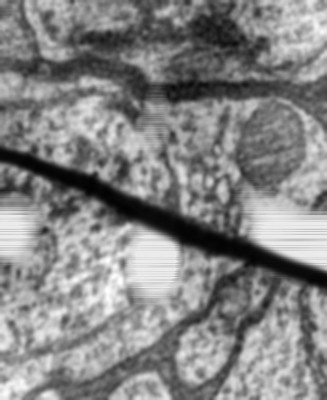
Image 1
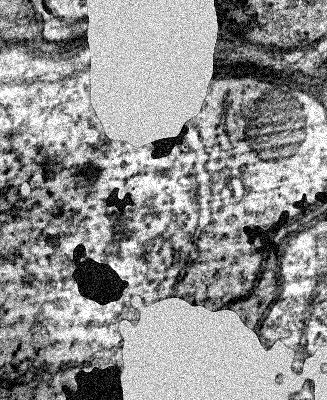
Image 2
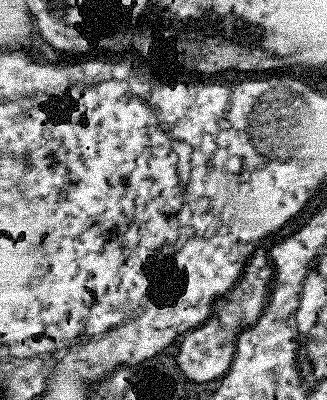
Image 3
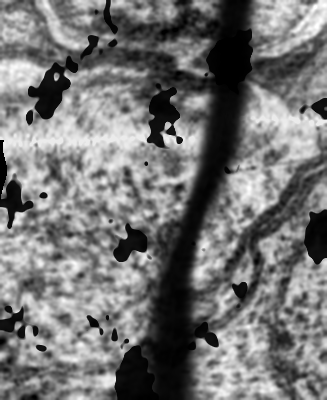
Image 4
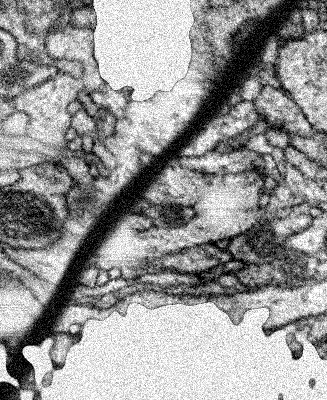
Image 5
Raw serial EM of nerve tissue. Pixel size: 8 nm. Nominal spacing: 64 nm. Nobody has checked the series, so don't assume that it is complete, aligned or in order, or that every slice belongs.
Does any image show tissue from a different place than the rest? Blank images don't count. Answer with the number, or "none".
5

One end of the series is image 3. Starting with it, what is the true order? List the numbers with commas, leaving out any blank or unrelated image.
3, 4, 1, 2

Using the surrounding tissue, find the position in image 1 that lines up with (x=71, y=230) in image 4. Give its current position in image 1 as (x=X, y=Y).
(x=39, y=204)

